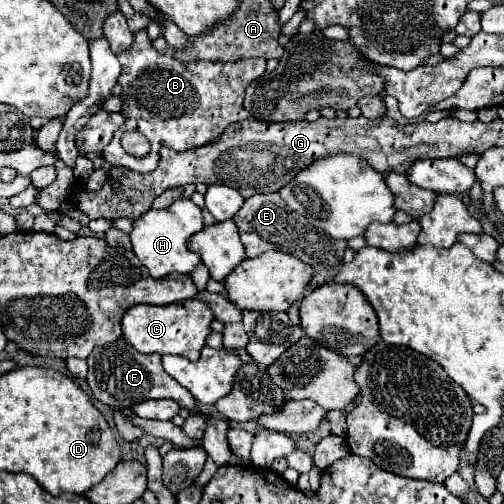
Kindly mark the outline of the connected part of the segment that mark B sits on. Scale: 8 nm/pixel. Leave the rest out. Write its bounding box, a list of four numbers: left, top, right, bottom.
[102,30,266,172]

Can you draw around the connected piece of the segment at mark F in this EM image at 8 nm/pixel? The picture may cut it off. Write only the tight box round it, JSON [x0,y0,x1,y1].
[86,338,198,412]

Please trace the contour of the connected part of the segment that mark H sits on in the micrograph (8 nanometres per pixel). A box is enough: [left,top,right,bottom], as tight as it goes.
[130,200,204,278]

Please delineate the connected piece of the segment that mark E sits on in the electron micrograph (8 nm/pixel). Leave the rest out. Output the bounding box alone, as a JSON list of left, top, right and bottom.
[232,192,348,290]

